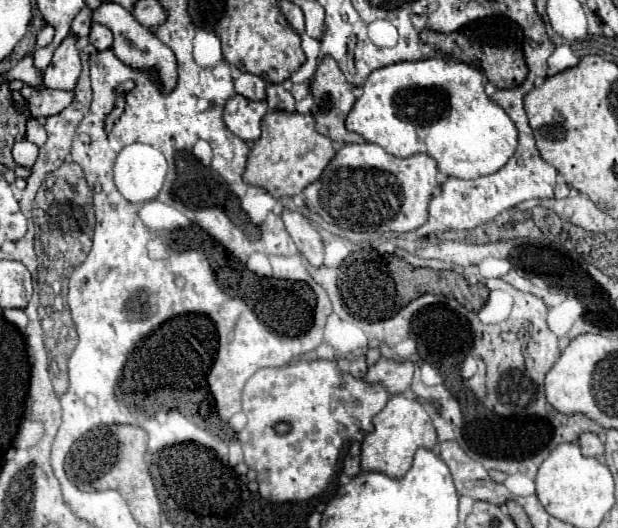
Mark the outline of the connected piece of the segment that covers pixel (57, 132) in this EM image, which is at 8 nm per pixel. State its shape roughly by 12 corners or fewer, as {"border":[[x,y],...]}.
{"border":[[87,52],[73,94],[75,106],[45,120],[49,138],[25,178],[21,210],[31,220],[43,178],[65,162],[75,128],[89,112]]}

